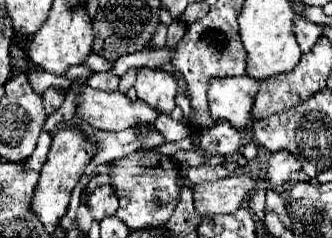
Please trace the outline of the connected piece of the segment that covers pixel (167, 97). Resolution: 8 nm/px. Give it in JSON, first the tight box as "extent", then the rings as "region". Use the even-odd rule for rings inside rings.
{"extent":[135,68,177,114],"region":[[[139,68],[135,90],[139,100],[143,100],[161,114],[169,114],[175,108],[173,98],[177,94],[177,82],[169,72]]]}

